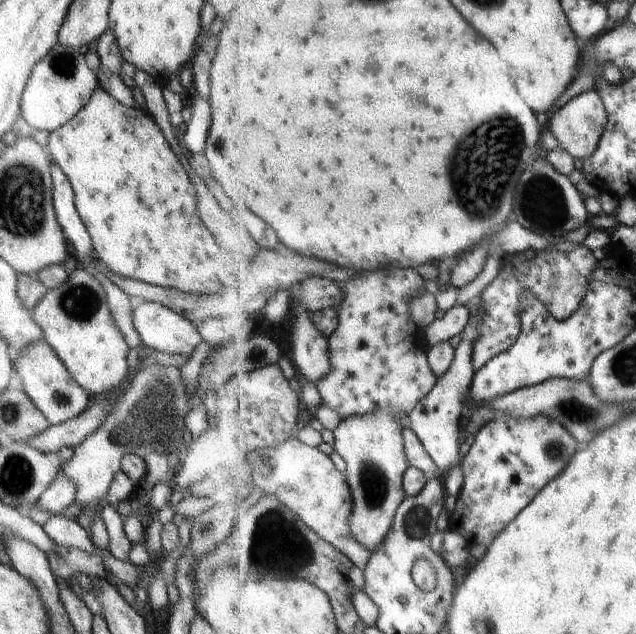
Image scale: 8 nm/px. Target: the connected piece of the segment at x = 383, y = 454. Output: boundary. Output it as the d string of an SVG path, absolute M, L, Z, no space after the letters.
M393 408L367 416L351 416L334 431L334 448L347 463L347 480L354 499L350 528L354 538L375 553L392 534L401 504L406 500L404 477L411 464L406 454L403 420Z

